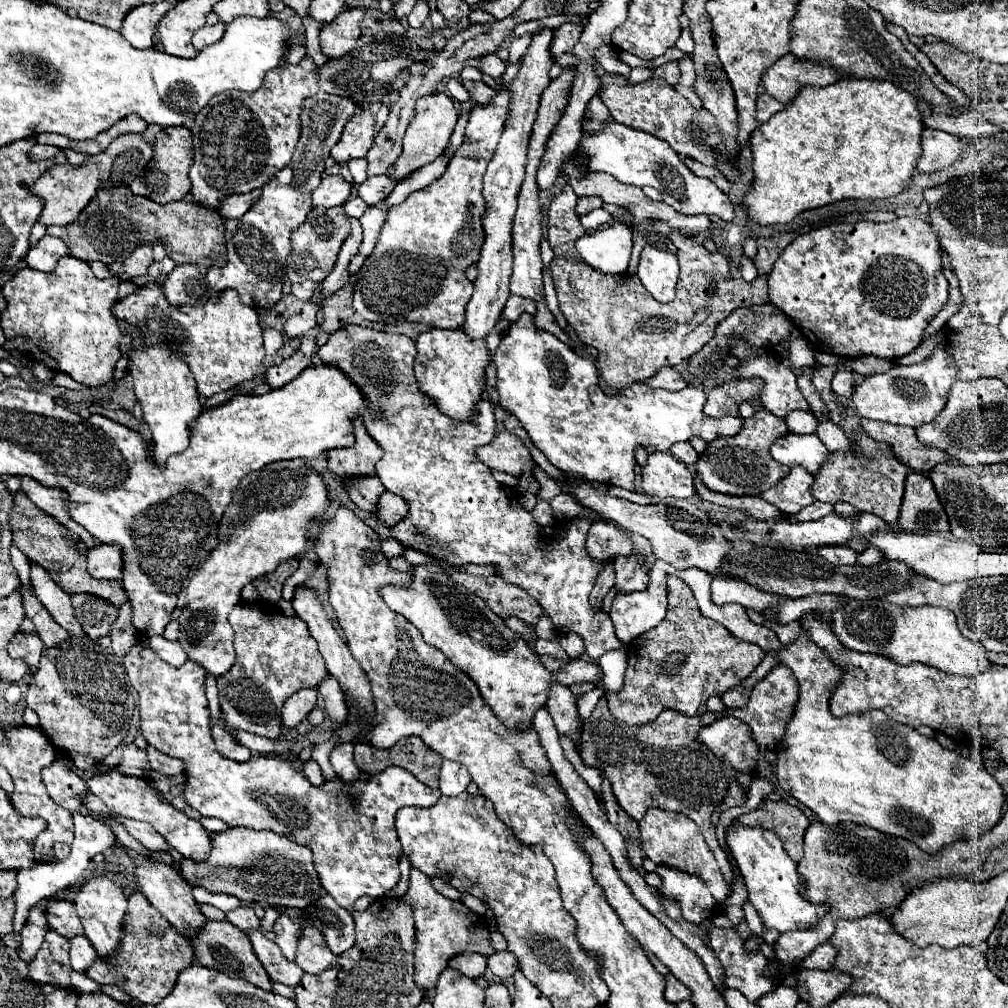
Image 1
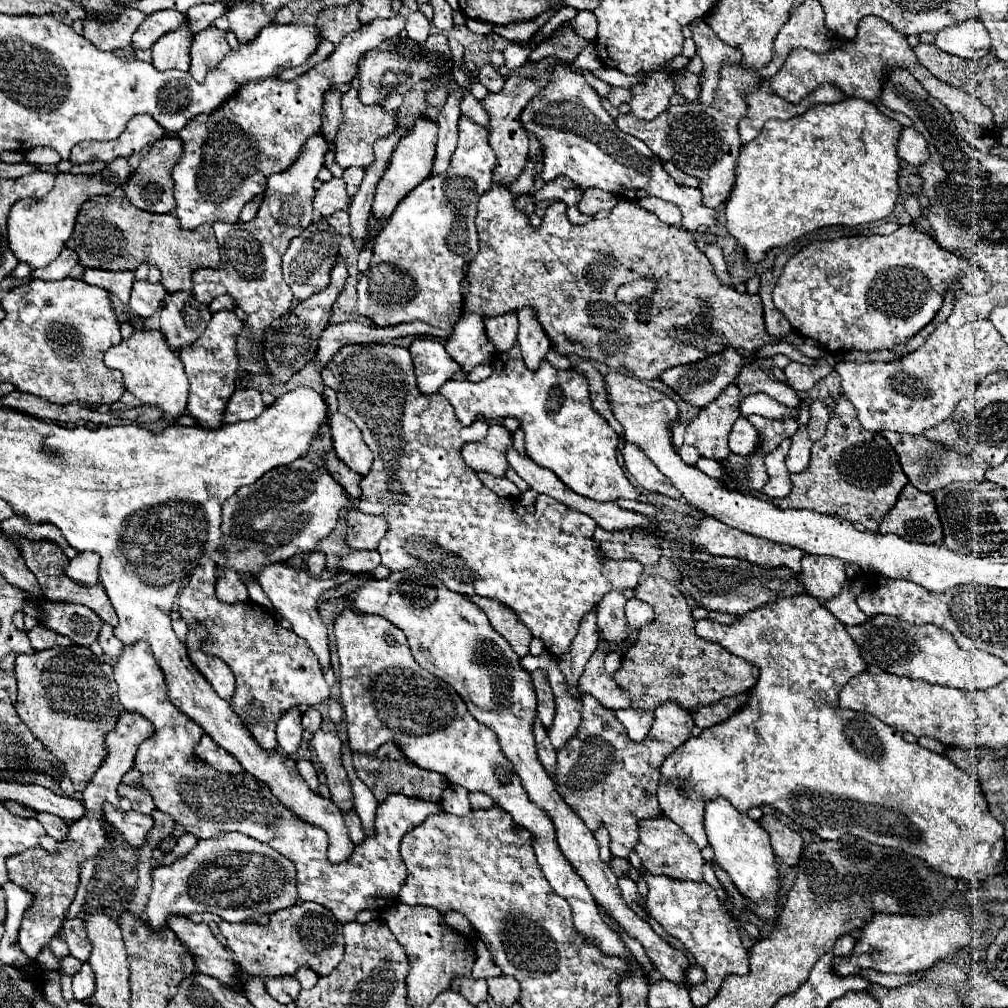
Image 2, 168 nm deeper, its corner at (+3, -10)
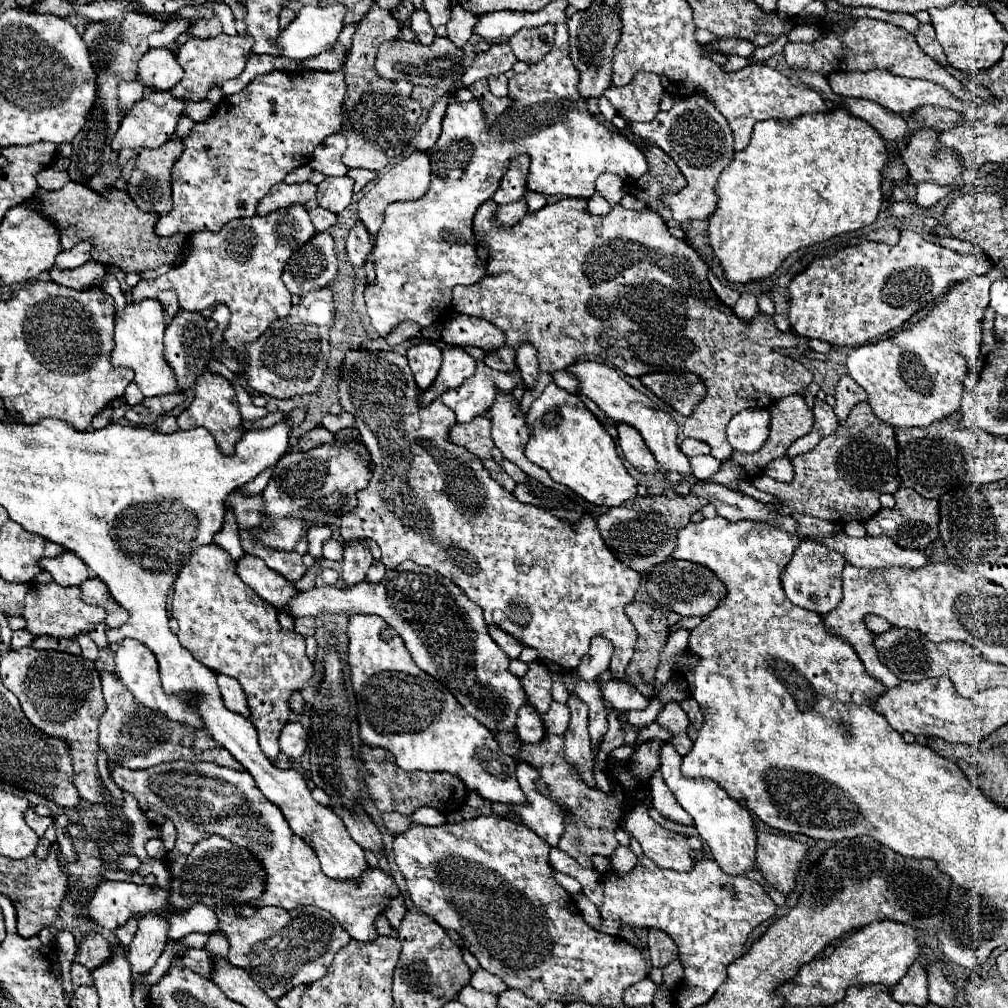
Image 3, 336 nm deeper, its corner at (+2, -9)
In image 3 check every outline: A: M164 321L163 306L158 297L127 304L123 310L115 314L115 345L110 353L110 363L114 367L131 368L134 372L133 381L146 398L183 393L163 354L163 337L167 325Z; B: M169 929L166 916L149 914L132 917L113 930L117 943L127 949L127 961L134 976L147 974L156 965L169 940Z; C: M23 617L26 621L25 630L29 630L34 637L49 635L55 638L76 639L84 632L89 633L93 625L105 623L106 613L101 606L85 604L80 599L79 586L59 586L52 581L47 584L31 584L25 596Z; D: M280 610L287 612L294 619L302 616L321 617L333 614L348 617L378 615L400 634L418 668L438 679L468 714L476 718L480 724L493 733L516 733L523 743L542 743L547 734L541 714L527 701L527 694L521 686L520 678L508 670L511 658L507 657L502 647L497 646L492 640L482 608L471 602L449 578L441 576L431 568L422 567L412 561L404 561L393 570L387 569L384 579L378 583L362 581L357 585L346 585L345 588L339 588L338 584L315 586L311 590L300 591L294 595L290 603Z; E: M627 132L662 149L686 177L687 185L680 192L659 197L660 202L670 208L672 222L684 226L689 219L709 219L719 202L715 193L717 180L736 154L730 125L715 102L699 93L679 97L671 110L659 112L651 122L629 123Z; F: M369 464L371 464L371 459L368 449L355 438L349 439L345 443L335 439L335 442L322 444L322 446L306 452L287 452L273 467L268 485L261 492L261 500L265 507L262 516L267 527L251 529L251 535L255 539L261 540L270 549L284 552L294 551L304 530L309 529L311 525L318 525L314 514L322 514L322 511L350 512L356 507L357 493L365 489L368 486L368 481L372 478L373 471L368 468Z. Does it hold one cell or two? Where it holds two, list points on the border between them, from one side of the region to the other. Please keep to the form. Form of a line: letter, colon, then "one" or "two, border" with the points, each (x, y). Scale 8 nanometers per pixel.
A: one
B: two, border (139, 917), (135, 933), (127, 948)
C: one
D: two, border (527, 702), (517, 710), (517, 717), (514, 720), (514, 730), (516, 732)
E: one
F: one

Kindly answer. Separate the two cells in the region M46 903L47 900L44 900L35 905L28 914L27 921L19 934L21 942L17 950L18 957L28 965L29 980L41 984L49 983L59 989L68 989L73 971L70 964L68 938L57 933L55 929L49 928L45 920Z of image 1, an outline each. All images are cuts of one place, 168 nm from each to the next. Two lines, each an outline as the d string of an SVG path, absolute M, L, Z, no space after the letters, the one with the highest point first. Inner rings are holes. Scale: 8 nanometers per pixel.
M44 900L31 909L19 934L21 942L17 950L18 957L27 964L33 961L49 929L48 922L45 920L46 903L47 900Z
M49 928L38 953L27 965L29 980L49 983L59 989L70 988L73 968L70 964L68 938Z

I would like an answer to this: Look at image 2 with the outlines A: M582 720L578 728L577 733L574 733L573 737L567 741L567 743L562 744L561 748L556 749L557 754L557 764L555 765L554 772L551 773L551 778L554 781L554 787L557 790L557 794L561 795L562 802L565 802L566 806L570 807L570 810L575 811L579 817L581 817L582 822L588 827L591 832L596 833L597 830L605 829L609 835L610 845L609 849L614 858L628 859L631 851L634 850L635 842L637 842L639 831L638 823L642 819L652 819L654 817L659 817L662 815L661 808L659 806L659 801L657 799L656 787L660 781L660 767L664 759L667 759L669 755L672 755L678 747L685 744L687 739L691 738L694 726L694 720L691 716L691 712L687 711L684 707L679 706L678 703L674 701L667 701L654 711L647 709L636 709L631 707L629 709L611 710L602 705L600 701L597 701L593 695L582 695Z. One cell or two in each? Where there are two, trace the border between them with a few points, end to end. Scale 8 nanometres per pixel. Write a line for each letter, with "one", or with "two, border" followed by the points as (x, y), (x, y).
A: two, border (615, 712), (626, 734), (635, 741), (642, 740), (648, 732), (654, 719), (654, 712)

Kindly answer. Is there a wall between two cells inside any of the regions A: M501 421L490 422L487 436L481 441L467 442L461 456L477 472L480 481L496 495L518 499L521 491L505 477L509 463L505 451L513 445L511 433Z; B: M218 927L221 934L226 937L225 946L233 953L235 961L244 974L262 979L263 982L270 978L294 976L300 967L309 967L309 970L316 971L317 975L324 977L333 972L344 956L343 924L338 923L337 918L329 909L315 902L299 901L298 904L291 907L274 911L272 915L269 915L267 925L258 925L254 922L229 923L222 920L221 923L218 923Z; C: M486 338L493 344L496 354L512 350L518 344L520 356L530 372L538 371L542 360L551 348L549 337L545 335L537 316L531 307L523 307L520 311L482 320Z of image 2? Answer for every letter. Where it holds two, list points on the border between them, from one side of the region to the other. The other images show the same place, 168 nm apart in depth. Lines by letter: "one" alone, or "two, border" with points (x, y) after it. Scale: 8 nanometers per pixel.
A: two, border (477, 472), (484, 470), (497, 476), (504, 476)
B: one
C: two, border (516, 312), (517, 328), (516, 343)

